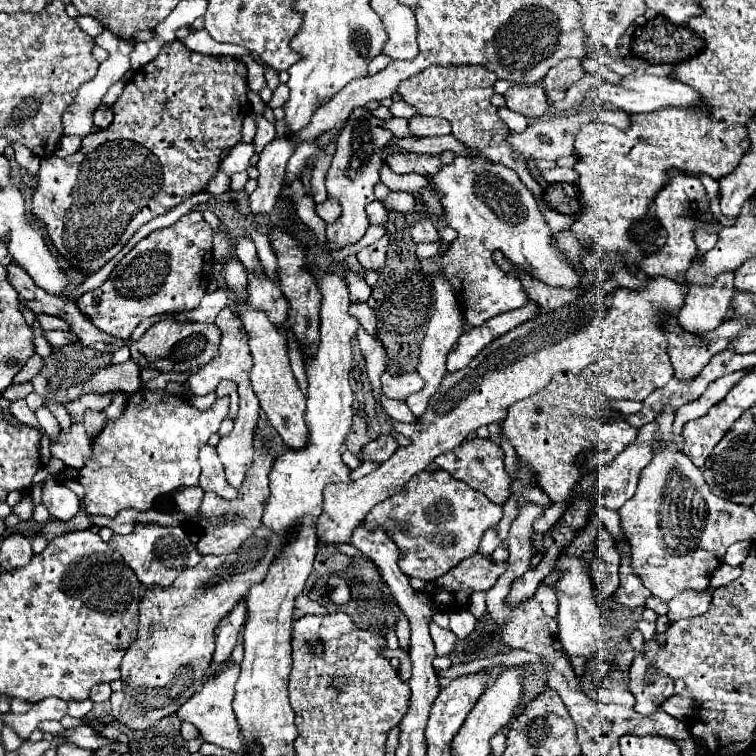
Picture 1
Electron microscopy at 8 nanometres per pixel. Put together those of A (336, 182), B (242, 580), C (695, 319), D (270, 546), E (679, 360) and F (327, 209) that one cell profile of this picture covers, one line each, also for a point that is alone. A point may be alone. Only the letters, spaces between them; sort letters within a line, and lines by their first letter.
A
B D
C
E
F

